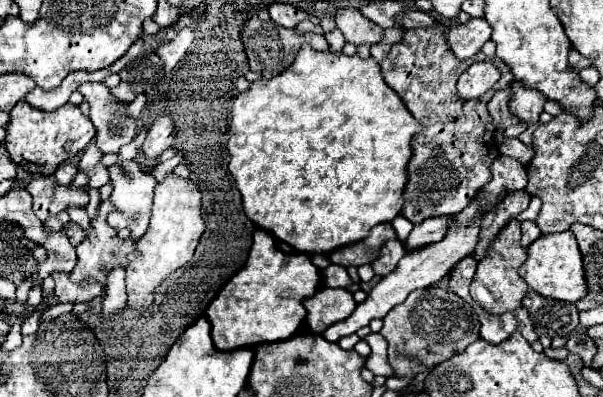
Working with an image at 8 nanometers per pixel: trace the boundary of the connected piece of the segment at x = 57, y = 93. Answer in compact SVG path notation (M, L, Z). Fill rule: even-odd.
M137 40L123 58L119 58L113 66L109 68L103 68L103 70L97 70L97 72L71 72L67 74L67 78L55 88L55 90L41 90L39 86L35 90L31 90L27 96L25 96L25 102L31 104L33 108L37 110L45 110L45 112L53 112L57 110L59 106L67 104L67 98L71 96L71 92L83 84L83 82L101 82L103 78L107 78L109 74L113 72L119 72L121 68L125 68L125 64L135 58L135 56L141 56L145 52L145 44L141 40Z

